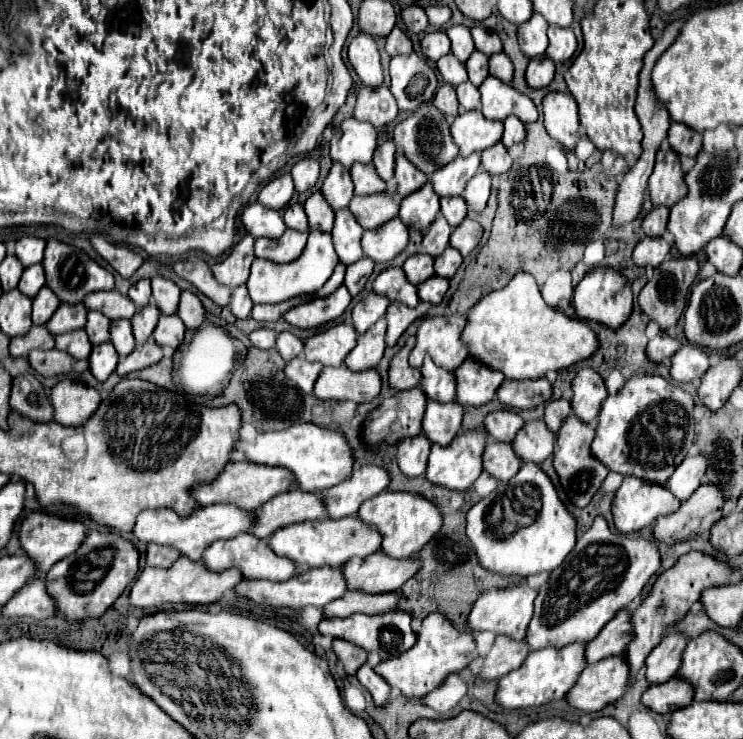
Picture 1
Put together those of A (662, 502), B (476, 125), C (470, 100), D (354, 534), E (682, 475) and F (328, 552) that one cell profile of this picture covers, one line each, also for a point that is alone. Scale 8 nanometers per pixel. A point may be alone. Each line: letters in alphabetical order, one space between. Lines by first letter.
A
B
C
D F
E

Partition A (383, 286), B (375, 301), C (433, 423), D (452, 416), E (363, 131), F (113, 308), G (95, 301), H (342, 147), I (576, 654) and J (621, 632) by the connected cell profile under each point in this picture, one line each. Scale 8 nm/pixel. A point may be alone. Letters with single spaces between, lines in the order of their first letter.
A
B
C D
E H
F G
I
J

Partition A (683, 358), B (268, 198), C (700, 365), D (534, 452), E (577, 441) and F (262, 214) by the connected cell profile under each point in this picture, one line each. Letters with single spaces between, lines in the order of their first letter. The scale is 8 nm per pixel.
A C
B
D
E
F

